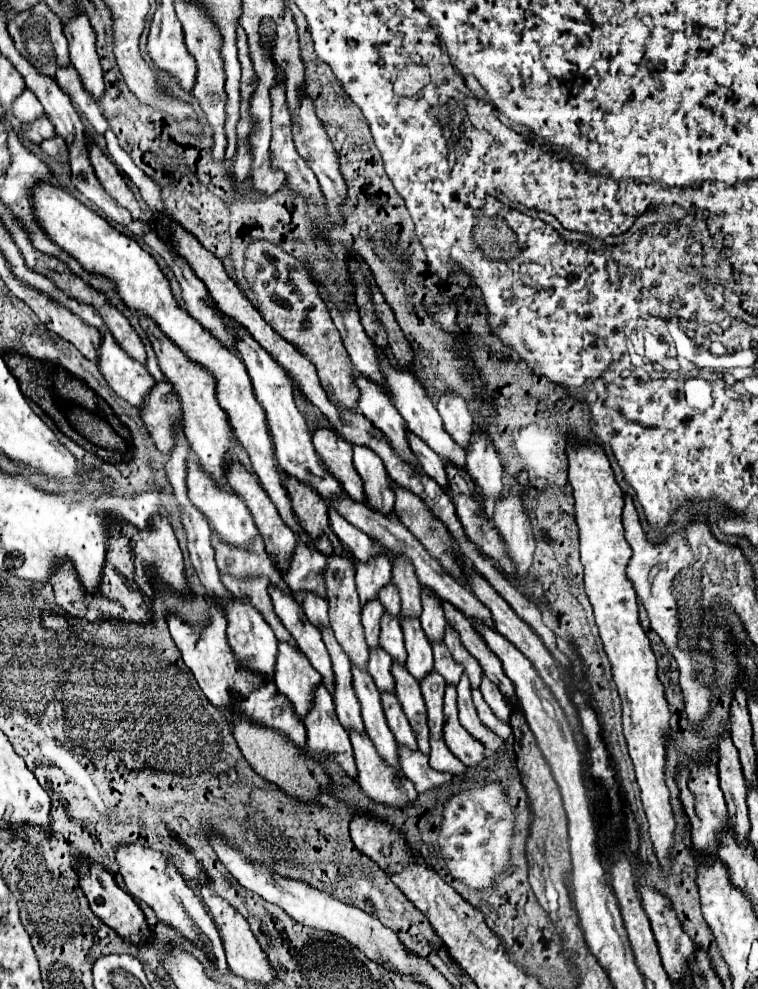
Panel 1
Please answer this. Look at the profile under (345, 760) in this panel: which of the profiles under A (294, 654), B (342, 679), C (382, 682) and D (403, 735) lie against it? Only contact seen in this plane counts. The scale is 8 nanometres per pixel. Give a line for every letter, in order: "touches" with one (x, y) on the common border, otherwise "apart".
A: touches (312, 700)
B: touches (337, 714)
C: apart
D: apart

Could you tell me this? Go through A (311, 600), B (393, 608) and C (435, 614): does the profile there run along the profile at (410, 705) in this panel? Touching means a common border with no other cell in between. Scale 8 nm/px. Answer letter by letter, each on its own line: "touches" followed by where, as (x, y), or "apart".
A: apart
B: apart
C: apart

